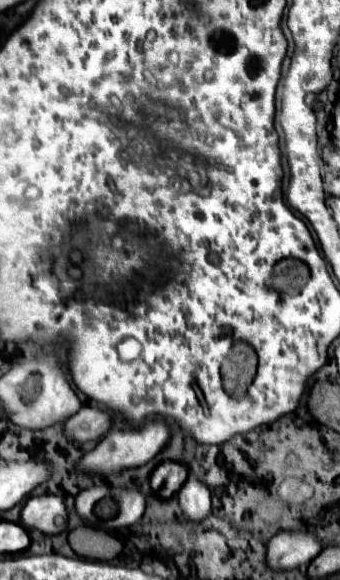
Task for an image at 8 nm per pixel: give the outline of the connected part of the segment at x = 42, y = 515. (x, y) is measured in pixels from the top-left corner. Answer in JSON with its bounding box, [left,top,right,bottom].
[19,495,67,535]

